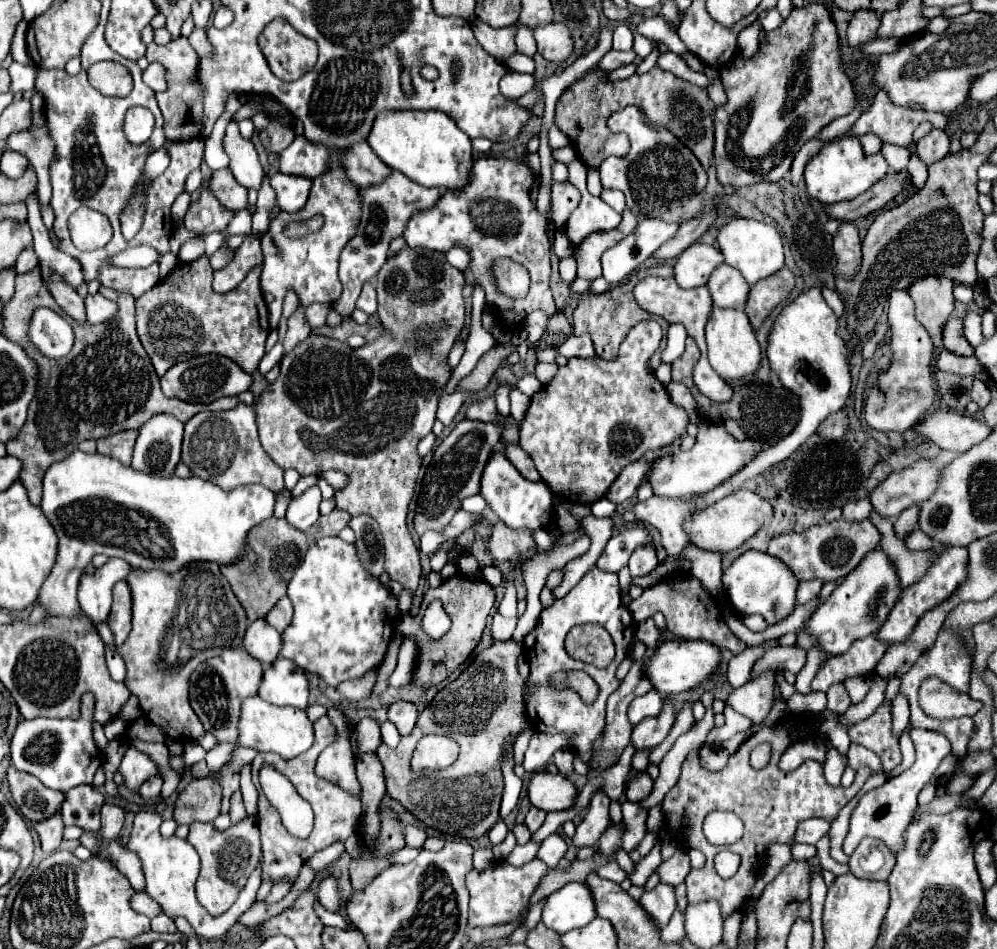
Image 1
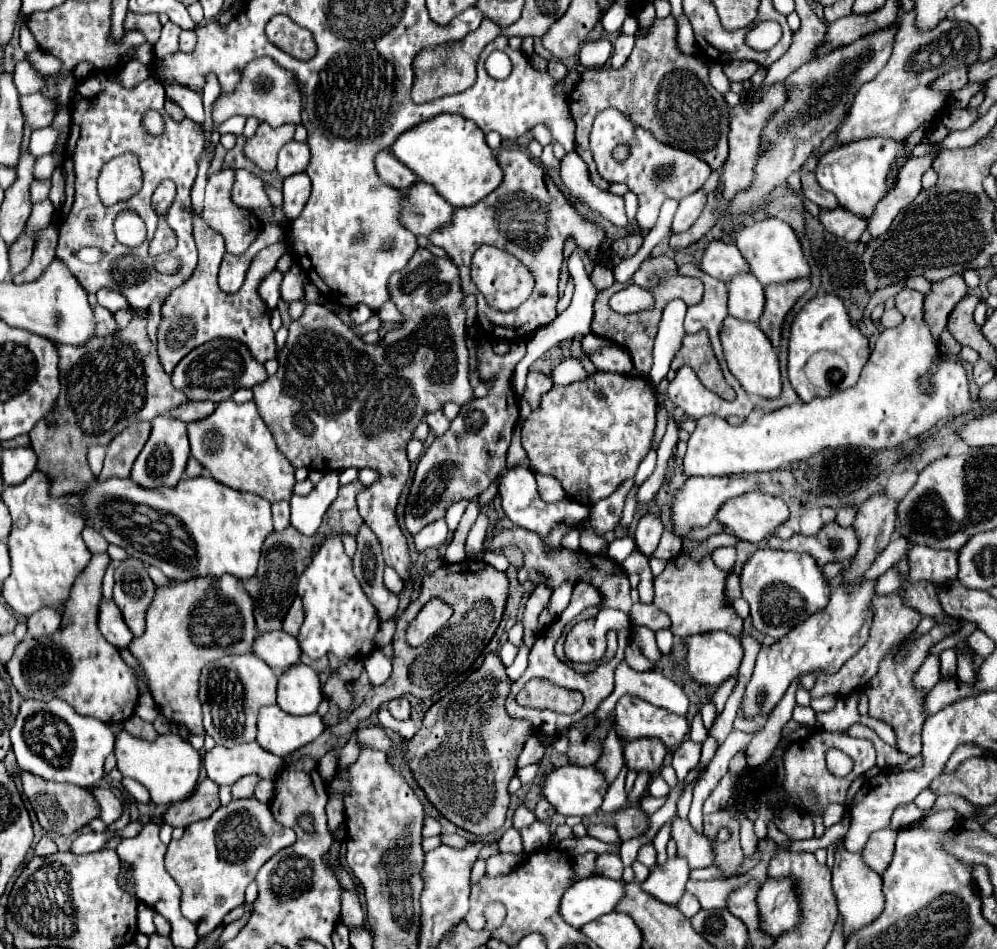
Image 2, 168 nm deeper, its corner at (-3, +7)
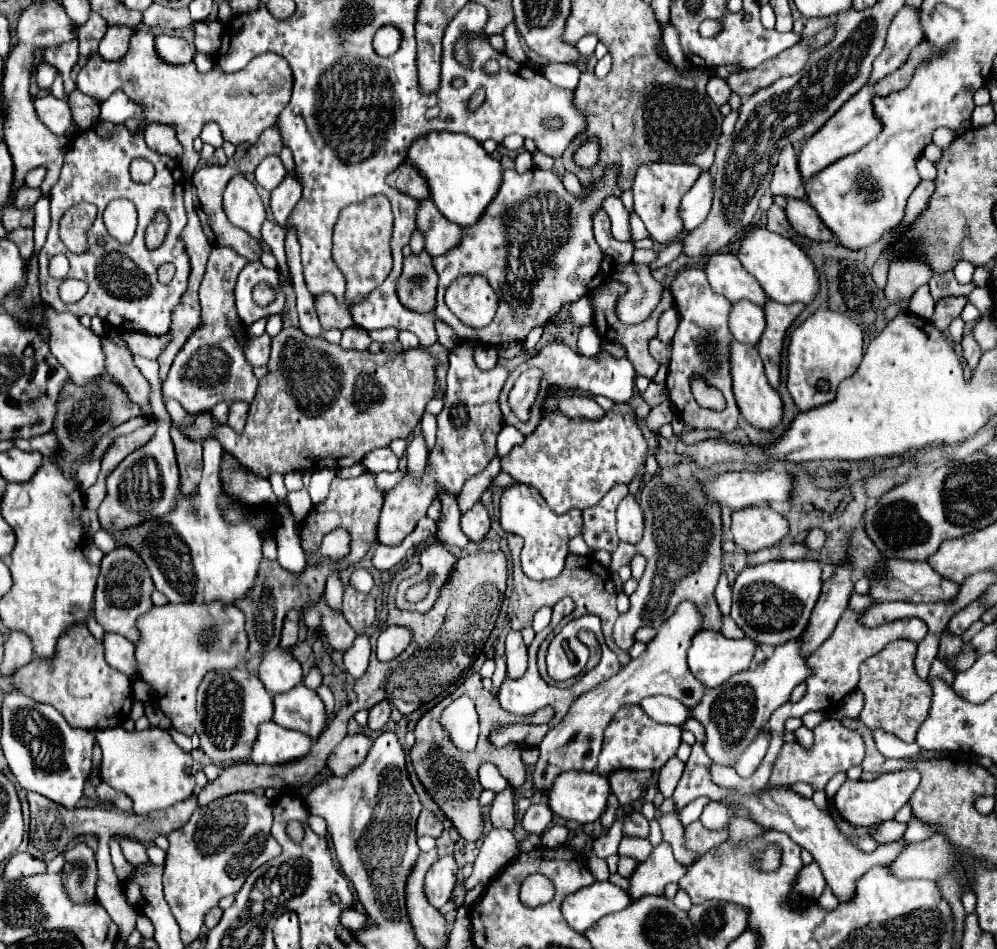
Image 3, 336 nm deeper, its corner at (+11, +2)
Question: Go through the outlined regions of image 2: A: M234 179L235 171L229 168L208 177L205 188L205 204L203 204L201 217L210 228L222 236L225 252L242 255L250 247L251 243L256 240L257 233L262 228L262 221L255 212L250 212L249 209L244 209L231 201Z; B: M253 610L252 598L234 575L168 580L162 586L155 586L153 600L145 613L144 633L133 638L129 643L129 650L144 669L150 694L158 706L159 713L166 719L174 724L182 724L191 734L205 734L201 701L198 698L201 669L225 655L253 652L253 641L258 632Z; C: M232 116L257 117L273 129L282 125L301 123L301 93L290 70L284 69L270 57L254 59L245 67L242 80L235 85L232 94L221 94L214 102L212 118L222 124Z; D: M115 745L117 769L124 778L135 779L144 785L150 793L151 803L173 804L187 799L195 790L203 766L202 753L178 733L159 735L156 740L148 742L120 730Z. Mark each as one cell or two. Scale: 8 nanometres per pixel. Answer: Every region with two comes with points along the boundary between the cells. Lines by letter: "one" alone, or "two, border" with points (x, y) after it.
A: one
B: one
C: one
D: one

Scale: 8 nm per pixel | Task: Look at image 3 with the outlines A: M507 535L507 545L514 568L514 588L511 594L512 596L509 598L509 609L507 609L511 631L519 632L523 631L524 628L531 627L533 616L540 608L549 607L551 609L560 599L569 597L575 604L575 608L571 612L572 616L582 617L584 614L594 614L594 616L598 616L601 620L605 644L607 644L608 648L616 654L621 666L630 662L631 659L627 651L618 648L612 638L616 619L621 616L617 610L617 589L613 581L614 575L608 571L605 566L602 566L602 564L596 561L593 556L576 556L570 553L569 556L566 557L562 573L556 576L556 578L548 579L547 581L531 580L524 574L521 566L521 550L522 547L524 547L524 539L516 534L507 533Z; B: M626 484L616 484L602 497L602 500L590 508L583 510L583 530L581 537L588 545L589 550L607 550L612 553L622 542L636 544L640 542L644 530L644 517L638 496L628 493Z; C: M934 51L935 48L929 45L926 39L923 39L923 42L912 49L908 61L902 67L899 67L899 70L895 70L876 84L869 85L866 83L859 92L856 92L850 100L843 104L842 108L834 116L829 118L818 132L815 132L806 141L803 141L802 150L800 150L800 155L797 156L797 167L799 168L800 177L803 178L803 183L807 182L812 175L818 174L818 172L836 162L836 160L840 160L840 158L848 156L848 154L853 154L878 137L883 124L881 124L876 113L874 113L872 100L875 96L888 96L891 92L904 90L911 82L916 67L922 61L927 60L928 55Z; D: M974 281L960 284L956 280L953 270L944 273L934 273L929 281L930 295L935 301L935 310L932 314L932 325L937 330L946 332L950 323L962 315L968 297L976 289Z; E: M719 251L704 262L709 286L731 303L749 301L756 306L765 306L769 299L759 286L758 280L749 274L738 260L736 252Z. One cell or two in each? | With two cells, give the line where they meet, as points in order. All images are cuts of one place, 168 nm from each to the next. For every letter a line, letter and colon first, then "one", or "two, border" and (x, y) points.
A: one
B: two, border (628, 493), (619, 502), (615, 512), (616, 533), (621, 540)
C: one
D: two, border (966, 297), (963, 295), (949, 295), (940, 297), (935, 301)
E: one

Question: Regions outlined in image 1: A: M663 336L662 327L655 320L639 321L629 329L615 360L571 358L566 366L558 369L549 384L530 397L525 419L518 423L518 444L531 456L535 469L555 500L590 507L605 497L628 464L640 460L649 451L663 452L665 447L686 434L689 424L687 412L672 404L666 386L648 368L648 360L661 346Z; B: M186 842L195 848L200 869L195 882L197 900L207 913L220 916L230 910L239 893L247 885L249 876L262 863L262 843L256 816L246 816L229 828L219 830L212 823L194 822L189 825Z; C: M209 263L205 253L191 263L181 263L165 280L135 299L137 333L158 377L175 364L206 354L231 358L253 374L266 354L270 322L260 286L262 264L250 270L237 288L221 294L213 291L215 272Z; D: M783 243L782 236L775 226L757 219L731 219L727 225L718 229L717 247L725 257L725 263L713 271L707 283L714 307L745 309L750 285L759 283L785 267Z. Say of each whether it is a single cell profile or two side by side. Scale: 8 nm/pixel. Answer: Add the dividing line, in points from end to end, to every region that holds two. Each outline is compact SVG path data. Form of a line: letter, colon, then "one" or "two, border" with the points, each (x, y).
A: one
B: one
C: one
D: two, border (725, 263), (734, 267), (750, 284)

